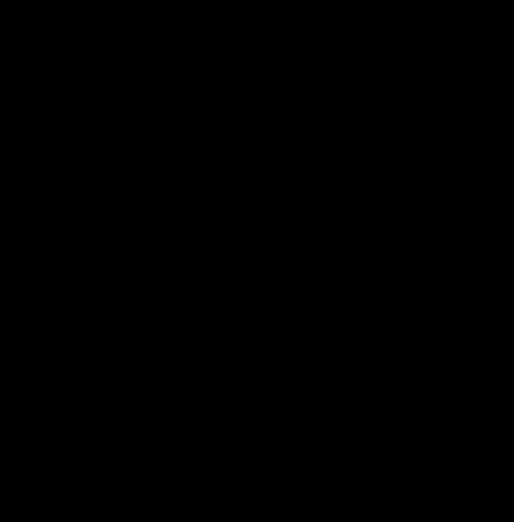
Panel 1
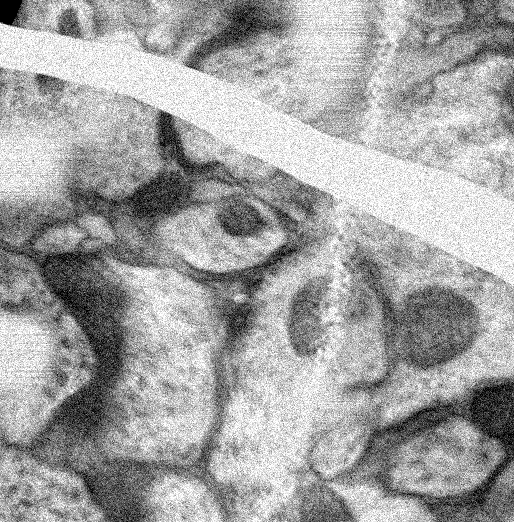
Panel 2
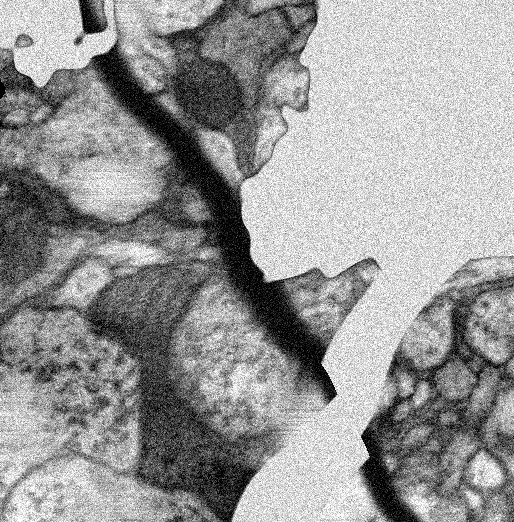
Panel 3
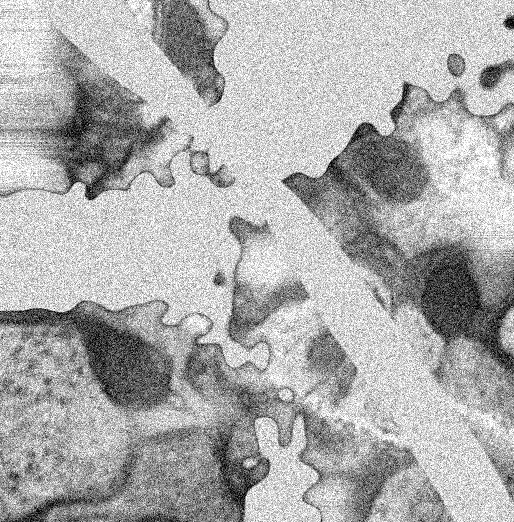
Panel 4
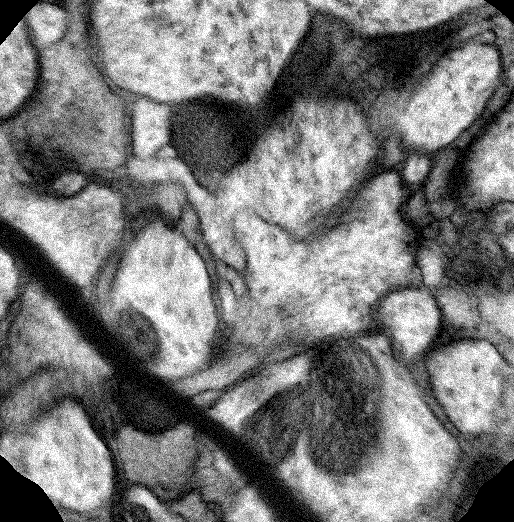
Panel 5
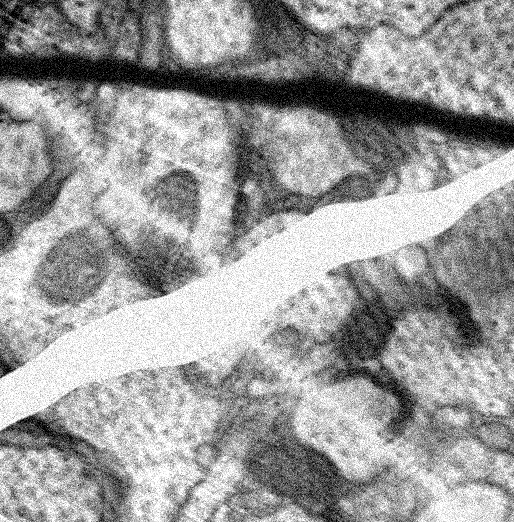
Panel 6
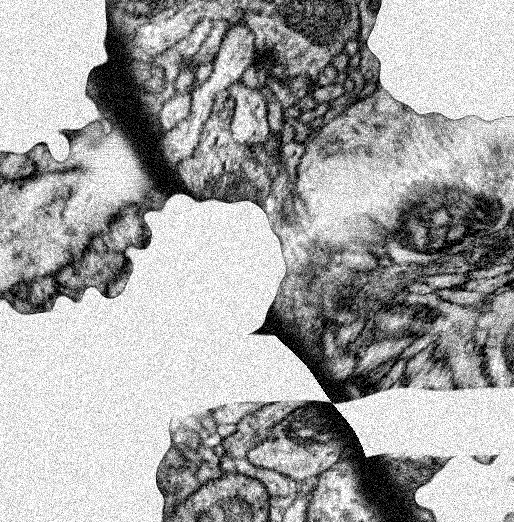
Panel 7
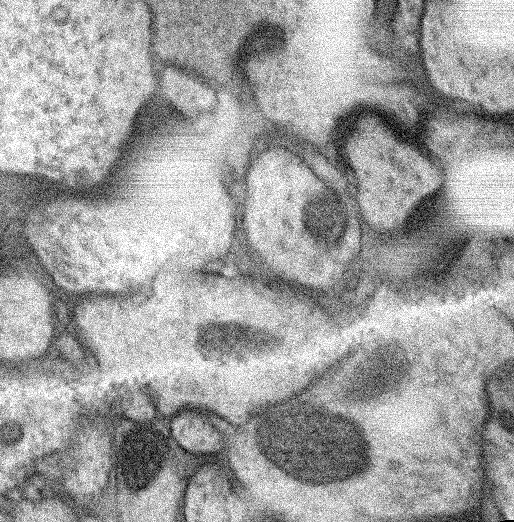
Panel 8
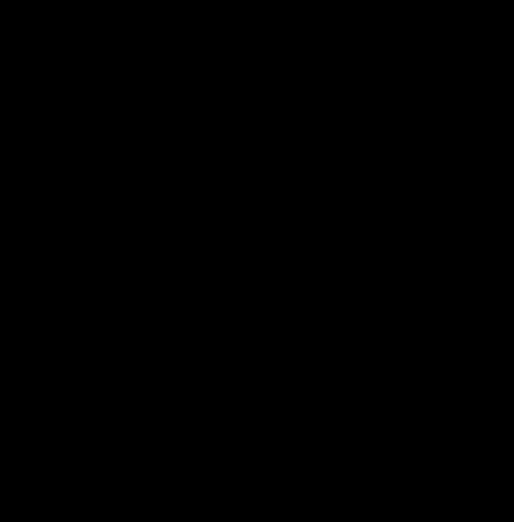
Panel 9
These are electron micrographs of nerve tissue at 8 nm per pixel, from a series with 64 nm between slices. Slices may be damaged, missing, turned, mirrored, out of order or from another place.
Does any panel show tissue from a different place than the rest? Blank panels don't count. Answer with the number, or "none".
7

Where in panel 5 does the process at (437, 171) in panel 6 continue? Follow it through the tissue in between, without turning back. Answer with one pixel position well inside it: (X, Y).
(151, 119)

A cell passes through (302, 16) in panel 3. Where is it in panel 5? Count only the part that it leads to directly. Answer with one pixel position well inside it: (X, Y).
(188, 503)

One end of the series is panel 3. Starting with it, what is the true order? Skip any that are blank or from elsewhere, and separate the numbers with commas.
3, 5, 4, 8, 2, 6

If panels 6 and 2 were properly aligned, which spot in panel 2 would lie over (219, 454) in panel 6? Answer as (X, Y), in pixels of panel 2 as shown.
(410, 86)

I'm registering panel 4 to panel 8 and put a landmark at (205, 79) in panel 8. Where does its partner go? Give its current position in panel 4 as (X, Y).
(188, 433)

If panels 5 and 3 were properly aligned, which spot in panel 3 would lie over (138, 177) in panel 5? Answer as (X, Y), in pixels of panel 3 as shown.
(125, 239)

